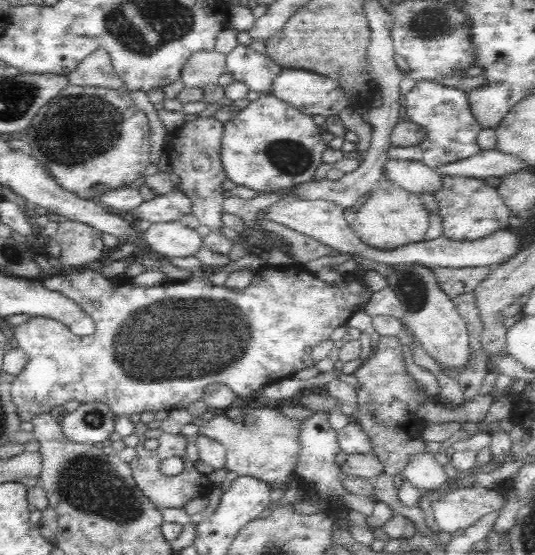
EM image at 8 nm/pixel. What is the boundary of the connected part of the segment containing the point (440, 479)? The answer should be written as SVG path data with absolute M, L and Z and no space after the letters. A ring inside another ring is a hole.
M429 451L413 454L404 468L403 475L419 491L439 490L447 480L447 470Z

